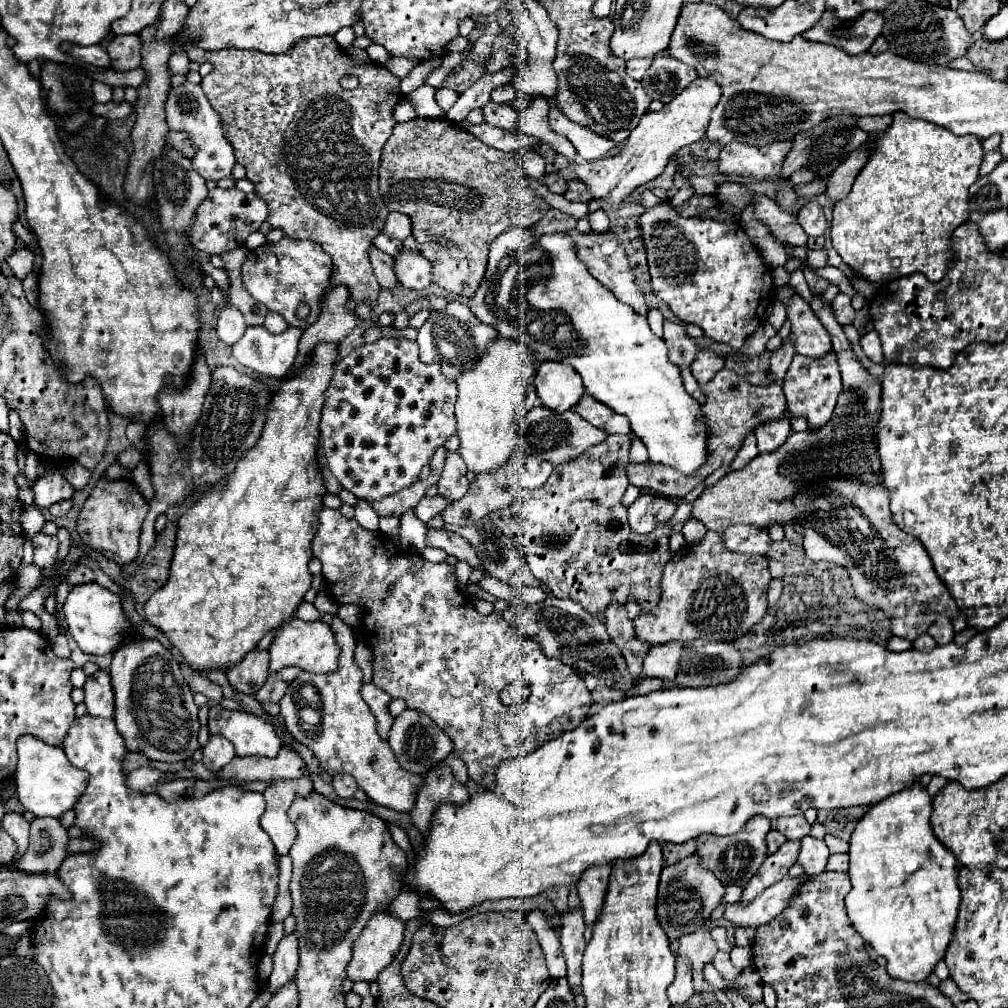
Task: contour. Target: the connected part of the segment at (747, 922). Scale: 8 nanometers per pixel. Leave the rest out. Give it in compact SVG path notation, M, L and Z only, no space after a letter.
M786 877L780 883L774 883L768 887L762 895L758 895L748 907L740 907L738 903L726 905L724 917L734 927L760 927L768 921L772 921L778 913L782 913L790 901L794 899L796 887L800 889L802 877Z

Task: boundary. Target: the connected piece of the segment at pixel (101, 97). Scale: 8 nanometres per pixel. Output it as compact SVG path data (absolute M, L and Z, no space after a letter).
M95 81L92 86L92 94L95 102L110 102L112 100L112 88L107 84Z

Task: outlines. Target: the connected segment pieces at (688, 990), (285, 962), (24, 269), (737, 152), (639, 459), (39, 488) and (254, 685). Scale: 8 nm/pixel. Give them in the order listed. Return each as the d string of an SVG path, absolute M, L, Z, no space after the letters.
M682 957L676 961L676 979L668 987L668 999L672 1005L684 1005L694 995L692 989L692 975L690 975L690 963Z
M286 935L282 937L278 949L274 951L274 971L266 983L266 989L270 989L270 993L276 993L284 985L288 985L296 975L296 967L298 967L296 935Z
M22 247L22 249L14 251L14 253L8 257L8 265L10 265L10 269L14 271L14 275L16 275L18 279L24 279L24 277L32 271L32 267L34 267L34 253L32 253L30 249Z
M728 143L720 151L720 173L754 175L756 179L778 177L782 159L792 143L772 143L768 147L748 147L744 143Z
M634 437L634 447L630 451L630 463L644 463L644 461L648 461L646 447L638 437Z
M50 471L50 473L42 475L34 483L32 491L34 491L34 503L40 509L50 507L52 503L58 503L62 499L70 499L74 495L74 487L58 471Z
M250 651L238 665L226 671L230 685L246 695L254 695L268 679L268 653Z

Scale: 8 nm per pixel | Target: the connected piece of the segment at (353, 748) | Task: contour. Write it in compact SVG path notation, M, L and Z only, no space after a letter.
M334 613L330 629L340 645L338 669L326 675L302 671L290 685L280 701L286 729L304 745L308 745L320 759L322 767L330 773L348 773L366 791L366 795L388 809L412 811L416 805L416 791L422 787L424 777L412 775L396 763L392 749L376 733L376 719L370 707L360 697L362 671L354 661L356 639L352 629Z

